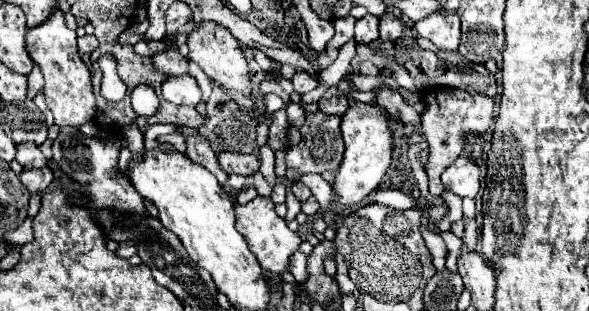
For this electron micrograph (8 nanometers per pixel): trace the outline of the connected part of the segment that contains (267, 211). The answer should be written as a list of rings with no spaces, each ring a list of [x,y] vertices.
[[[256,196],[252,202],[240,206],[236,204],[236,228],[238,232],[246,238],[250,250],[256,254],[256,258],[260,260],[260,266],[268,272],[274,274],[282,274],[282,272],[290,272],[290,256],[298,250],[302,238],[292,232],[284,218],[280,218],[274,212],[274,204],[272,198],[264,198],[264,196]]]

